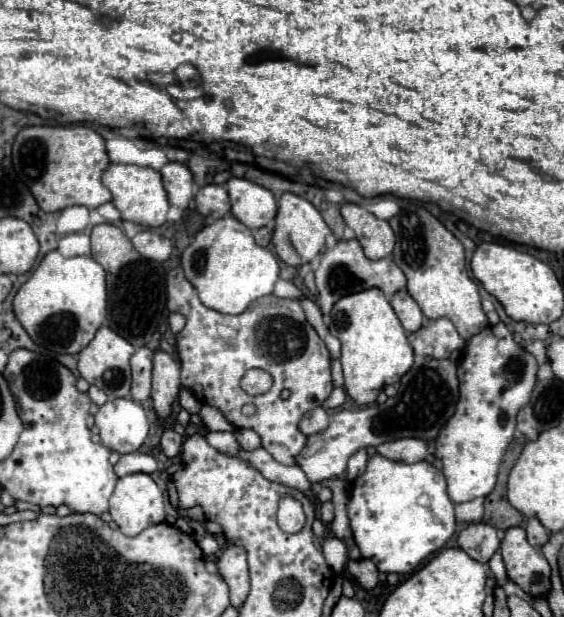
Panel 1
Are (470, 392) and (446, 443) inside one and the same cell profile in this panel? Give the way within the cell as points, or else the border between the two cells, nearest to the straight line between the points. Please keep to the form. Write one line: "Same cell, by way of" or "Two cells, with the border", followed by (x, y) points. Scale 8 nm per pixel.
Same cell, by way of (480, 409), (490, 422)

